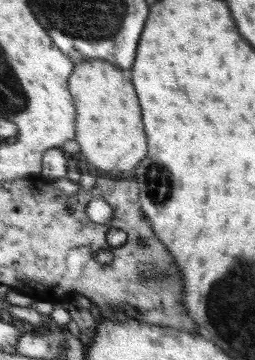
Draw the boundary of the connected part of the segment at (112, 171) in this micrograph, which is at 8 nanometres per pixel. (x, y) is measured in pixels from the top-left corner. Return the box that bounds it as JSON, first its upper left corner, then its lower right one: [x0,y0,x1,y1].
[68,59,146,179]

